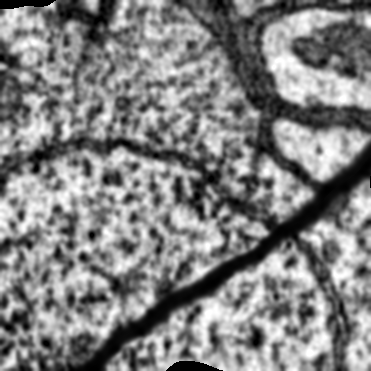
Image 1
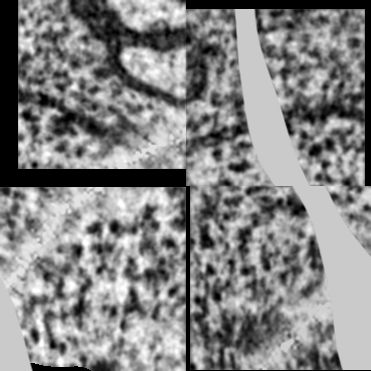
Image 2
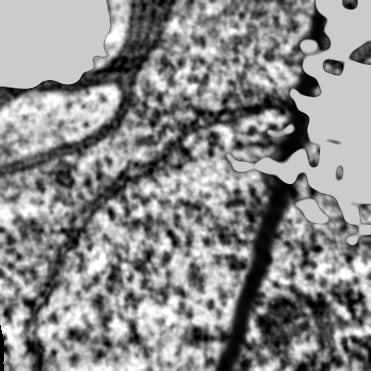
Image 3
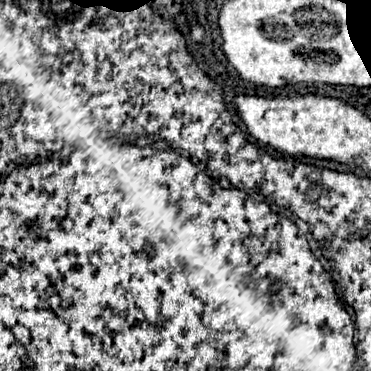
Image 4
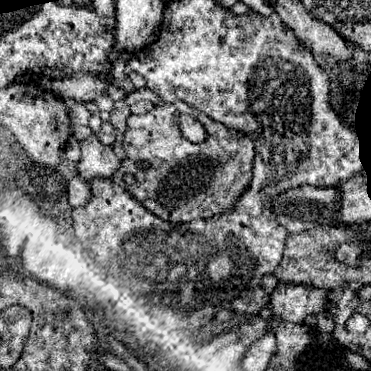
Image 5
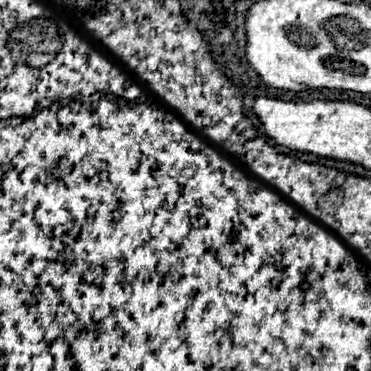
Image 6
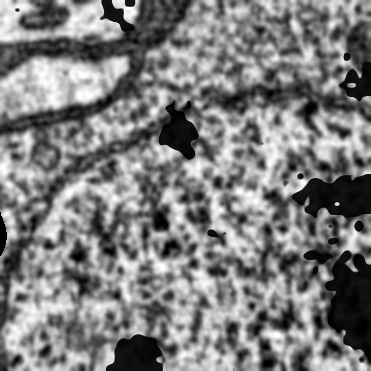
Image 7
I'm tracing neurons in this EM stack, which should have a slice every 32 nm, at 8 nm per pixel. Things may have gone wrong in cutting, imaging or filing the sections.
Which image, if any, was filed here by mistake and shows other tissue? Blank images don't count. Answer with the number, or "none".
5

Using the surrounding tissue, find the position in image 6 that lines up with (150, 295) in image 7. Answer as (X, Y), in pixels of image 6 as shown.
(234, 311)

